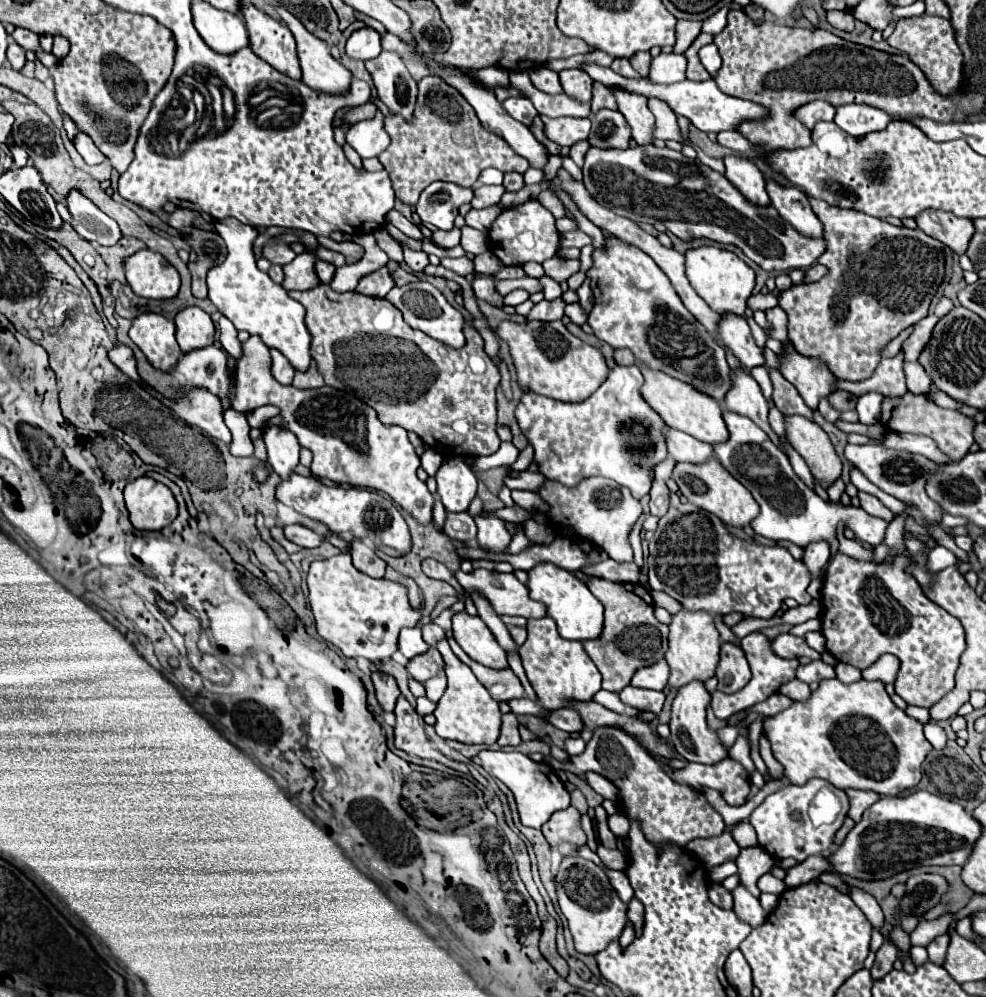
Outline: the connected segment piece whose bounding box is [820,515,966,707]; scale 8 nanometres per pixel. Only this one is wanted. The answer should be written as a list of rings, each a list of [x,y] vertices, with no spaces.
[[[894,515],[892,523],[888,525],[884,545],[892,547],[892,563],[870,563],[870,561],[858,561],[846,555],[836,555],[830,561],[828,573],[824,577],[824,589],[822,589],[822,633],[826,637],[826,649],[836,657],[836,661],[848,663],[860,671],[870,667],[874,661],[878,661],[880,655],[892,653],[900,659],[900,669],[894,681],[896,693],[908,703],[918,707],[932,707],[938,703],[948,691],[954,689],[954,673],[958,669],[958,659],[962,651],[966,649],[964,643],[964,631],[958,619],[954,619],[950,613],[946,613],[936,603],[930,603],[926,599],[922,587],[918,587],[918,581],[912,579],[912,575],[906,575],[904,567],[910,563],[910,555],[904,547],[904,517]]]

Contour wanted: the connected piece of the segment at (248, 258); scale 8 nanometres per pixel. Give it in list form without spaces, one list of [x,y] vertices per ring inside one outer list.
[[[234,217],[214,221],[217,233],[228,247],[228,257],[222,265],[210,269],[208,273],[208,299],[218,307],[218,311],[234,323],[238,331],[258,335],[266,347],[278,349],[296,371],[308,371],[312,363],[310,355],[310,333],[306,331],[304,315],[306,309],[294,301],[288,291],[274,283],[268,273],[256,267],[256,257],[252,251],[252,241],[258,231],[250,225],[240,223]]]

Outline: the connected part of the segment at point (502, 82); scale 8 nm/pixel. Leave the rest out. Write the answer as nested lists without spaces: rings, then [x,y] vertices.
[[[486,67],[480,71],[470,71],[474,79],[478,79],[486,87],[506,87],[508,85],[508,73],[502,71],[502,67]]]

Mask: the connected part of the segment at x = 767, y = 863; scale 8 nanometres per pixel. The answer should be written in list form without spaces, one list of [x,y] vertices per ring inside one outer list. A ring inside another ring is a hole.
[[[756,845],[742,849],[740,857],[736,859],[736,865],[738,865],[740,881],[752,891],[752,887],[756,887],[758,877],[762,877],[766,871],[774,867],[774,859],[760,845]]]

